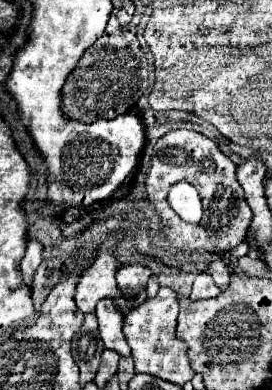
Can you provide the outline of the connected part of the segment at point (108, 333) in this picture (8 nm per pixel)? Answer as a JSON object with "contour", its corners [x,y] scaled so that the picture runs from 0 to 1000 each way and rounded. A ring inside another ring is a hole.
{"contour":[[[371,767],[371,777],[357,777],[357,823],[364,823],[364,859],[386,879],[393,895],[430,900],[438,910],[482,910],[474,885],[460,874],[460,859],[445,849],[452,838],[452,813],[430,797],[415,767]]]}

